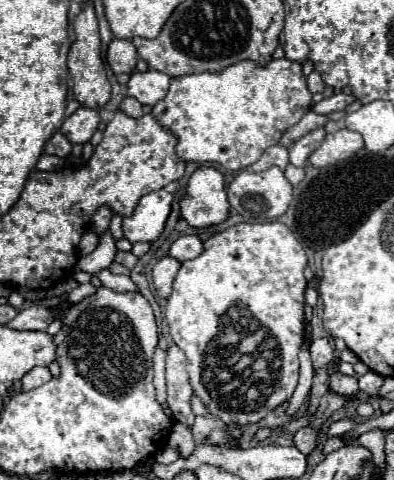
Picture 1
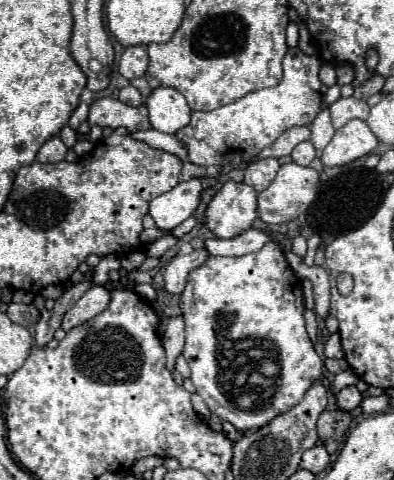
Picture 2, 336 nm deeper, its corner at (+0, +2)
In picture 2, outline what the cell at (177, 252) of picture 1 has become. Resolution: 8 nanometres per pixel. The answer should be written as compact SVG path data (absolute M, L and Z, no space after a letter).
M250 228L248 232L244 232L236 238L230 238L230 240L220 240L220 238L206 240L206 250L212 256L244 256L244 254L260 250L270 240L272 240L270 234Z

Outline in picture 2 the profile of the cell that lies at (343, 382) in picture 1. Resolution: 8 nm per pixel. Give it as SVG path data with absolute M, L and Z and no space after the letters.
M346 386L344 390L340 390L340 392L336 394L336 398L338 398L338 406L340 406L342 410L346 410L346 412L358 408L360 402L362 402L362 394L358 392L356 386Z

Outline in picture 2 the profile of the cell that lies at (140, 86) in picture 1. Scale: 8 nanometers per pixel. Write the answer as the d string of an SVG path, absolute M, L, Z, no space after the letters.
M156 88L146 98L146 106L150 110L150 124L158 132L176 134L184 126L190 124L190 106L180 92L174 88Z

